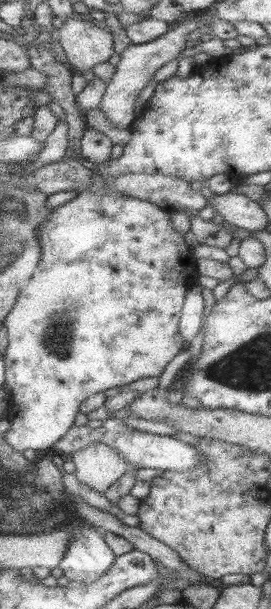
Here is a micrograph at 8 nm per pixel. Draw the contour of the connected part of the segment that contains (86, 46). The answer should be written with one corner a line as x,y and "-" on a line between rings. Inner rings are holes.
69,18
60,28
60,39
74,69
80,73
92,70
101,62
110,62
115,54
115,36
109,28
101,28
83,20

